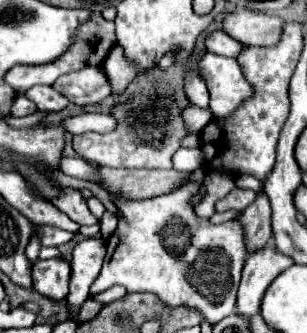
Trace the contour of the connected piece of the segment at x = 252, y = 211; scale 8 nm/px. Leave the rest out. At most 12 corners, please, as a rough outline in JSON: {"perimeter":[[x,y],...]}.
{"perimeter":[[265,192],[243,210],[249,252],[273,238],[271,206]]}

